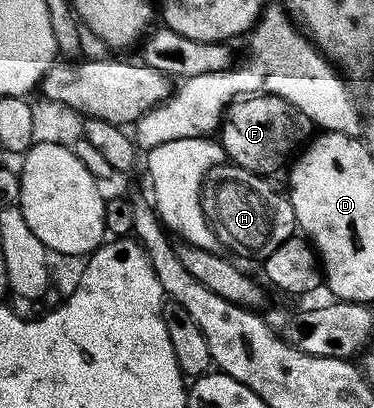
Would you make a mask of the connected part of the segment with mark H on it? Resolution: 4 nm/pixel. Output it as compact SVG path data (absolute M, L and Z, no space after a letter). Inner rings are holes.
M231 162L214 166L204 176L200 189L200 205L215 243L225 244L233 257L249 256L252 260L263 262L278 246L297 235L294 206L287 195L281 189L279 192L272 182L257 172Z

